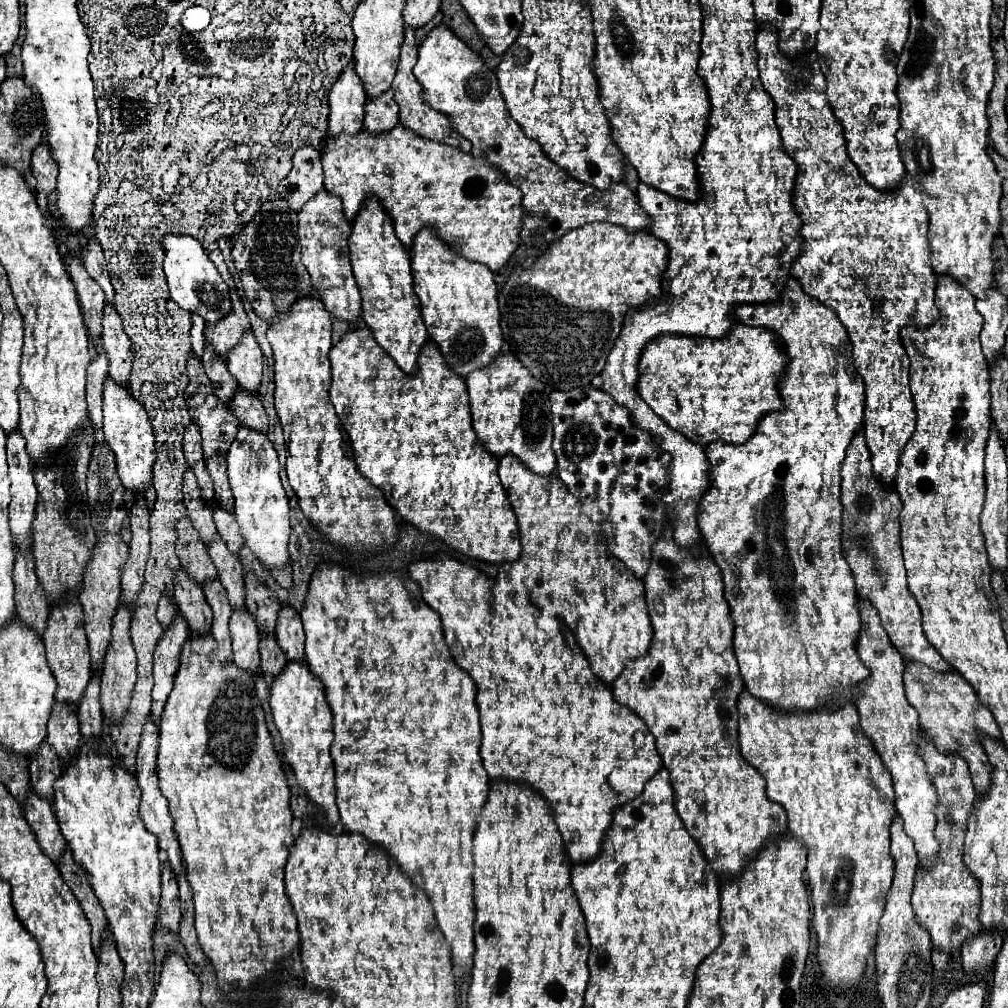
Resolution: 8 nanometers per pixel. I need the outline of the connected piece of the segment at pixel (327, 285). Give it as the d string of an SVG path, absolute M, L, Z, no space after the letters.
M325 190L317 192L317 196L313 196L311 200L305 202L305 206L301 206L297 234L303 252L303 264L311 274L311 284L315 294L319 294L329 314L347 320L349 324L355 324L361 316L361 296L351 272L349 248L347 248L351 224L349 220L345 220L341 200L337 200L337 196L333 196L331 192Z

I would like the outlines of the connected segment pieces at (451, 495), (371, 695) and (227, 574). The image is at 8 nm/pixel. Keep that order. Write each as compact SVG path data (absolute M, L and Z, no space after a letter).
M359 324L331 348L329 360L333 374L329 396L351 438L357 468L385 494L387 504L403 520L437 536L461 554L491 564L515 562L521 552L519 530L515 512L497 474L499 458L487 452L473 432L465 380L453 374L445 364L437 344L431 344L431 340L425 342L417 358L417 372L405 374L389 354L379 348L371 330Z
M321 562L317 570L311 576L309 592L305 598L305 608L301 612L303 626L305 626L305 654L307 664L311 672L323 680L325 684L325 696L333 712L333 728L335 728L335 740L331 744L331 758L335 764L335 786L337 786L337 806L341 814L341 822L345 824L345 830L359 832L367 836L371 842L383 846L403 868L403 872L413 878L417 886L421 886L433 908L439 928L443 930L447 944L453 954L453 962L461 966L465 972L473 966L473 954L475 954L475 942L473 942L473 922L475 922L475 904L473 904L473 830L477 826L477 814L481 812L485 800L487 800L487 788L489 788L489 776L483 768L481 756L479 756L479 744L481 744L481 730L479 730L479 710L475 704L475 684L469 674L465 674L453 660L445 638L443 638L443 626L439 614L429 608L429 604L421 598L419 584L407 576L405 572L379 572L379 574L355 574L349 568L343 568L333 562Z
M215 536L211 544L207 544L209 556L213 558L217 566L217 578L223 584L223 588L229 594L229 602L235 610L241 610L245 604L245 586L243 586L243 568L241 558L233 556L229 552L227 544L221 540L221 536Z

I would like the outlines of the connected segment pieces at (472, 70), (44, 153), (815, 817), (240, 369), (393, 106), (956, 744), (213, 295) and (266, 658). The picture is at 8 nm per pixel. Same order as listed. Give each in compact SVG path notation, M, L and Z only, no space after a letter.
M445 24L435 26L427 34L419 46L419 60L413 72L425 90L423 100L431 104L431 108L441 110L451 118L453 128L473 144L471 154L479 154L487 164L497 166L501 172L505 172L511 184L521 188L525 212L521 240L525 244L551 244L565 232L589 222L611 222L625 226L627 232L649 228L649 216L639 202L635 202L635 192L625 182L615 182L609 190L597 190L589 184L583 184L553 164L541 146L527 138L521 126L509 116L497 86L495 70L491 70L481 56L465 46Z
M43 142L33 150L33 160L31 160L31 170L37 180L35 190L39 194L51 194L57 184L57 162L53 160L49 152L49 144Z
M743 690L737 708L739 742L745 760L767 780L769 800L787 810L789 832L809 848L804 877L813 902L813 928L819 940L817 958L823 976L831 988L853 986L863 976L867 956L875 946L877 924L895 872L889 854L889 826L897 814L891 774L875 752L873 742L865 736L853 702L841 708L819 706L811 712L781 712Z
M251 330L227 354L227 366L239 386L257 392L263 372L263 354Z
M389 88L381 96L367 100L365 104L365 130L379 134L393 128L399 122L399 106L393 100L393 90Z
M907 662L903 672L903 682L909 704L919 712L921 728L935 738L935 746L939 748L939 752L961 754L969 764L969 772L977 794L987 792L991 784L991 764L987 760L985 750L981 748L979 732L999 738L999 728L989 708L981 704L975 690L953 668L949 672L935 672L917 662Z
M165 234L161 240L161 246L165 250L165 262L163 270L169 284L171 298L187 312L197 312L205 318L205 322L217 322L223 316L231 312L231 300L229 300L229 286L217 272L215 264L209 260L207 252L203 250L201 242L193 236L183 234Z
M261 634L261 644L259 644L259 652L261 652L261 670L271 672L273 676L277 676L285 664L287 664L287 656L281 652L281 646L275 640L275 634Z

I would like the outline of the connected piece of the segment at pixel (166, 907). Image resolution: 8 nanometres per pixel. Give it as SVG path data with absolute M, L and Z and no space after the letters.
M163 862L161 874L161 902L159 902L159 926L171 932L179 930L181 908L179 908L179 892L177 878L167 862Z

